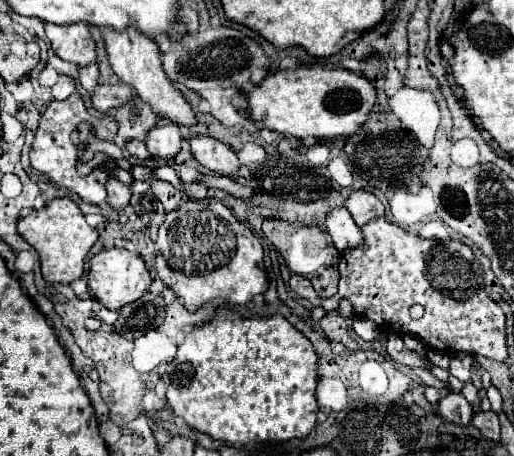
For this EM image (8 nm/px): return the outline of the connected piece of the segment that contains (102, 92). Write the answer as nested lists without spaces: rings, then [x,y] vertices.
[[[126,83],[98,85],[94,89],[94,93],[90,93],[90,101],[92,101],[92,107],[96,111],[106,113],[108,109],[114,109],[114,107],[120,107],[120,105],[130,105],[132,93],[134,93],[134,89],[128,87]]]

